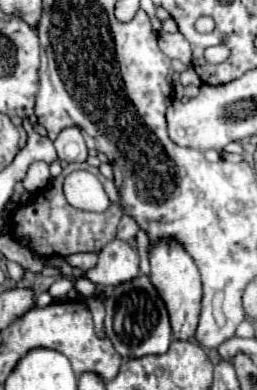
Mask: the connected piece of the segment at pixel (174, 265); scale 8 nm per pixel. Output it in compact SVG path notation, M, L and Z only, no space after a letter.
M162 240L160 244L150 250L150 280L156 286L160 298L166 304L168 316L170 316L170 326L172 326L172 338L174 340L190 340L196 332L198 320L200 320L200 302L202 302L202 282L198 268L194 266L194 260L178 246L178 242L166 242Z

